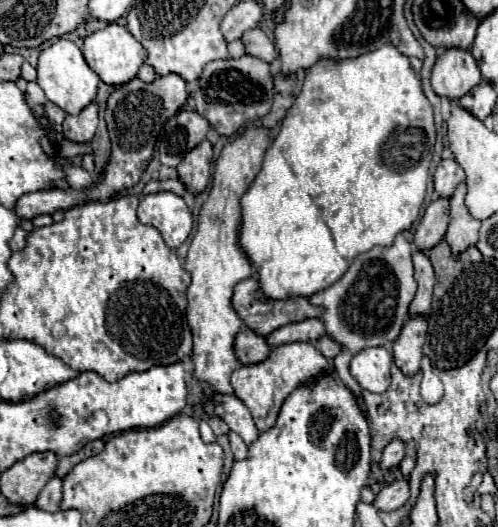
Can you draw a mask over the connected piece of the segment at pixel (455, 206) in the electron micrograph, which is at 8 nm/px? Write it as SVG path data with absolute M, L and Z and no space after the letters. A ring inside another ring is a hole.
M460 183L454 195L450 197L450 225L446 231L446 241L452 253L462 253L464 249L476 245L478 241L480 221L468 213L464 205L464 195L466 195L466 183Z

